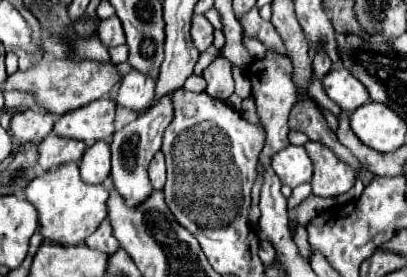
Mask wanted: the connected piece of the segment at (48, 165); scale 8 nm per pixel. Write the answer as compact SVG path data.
M47 135L39 145L39 165L45 171L49 171L49 169L55 169L65 163L75 163L83 157L85 147L87 145L81 141Z

